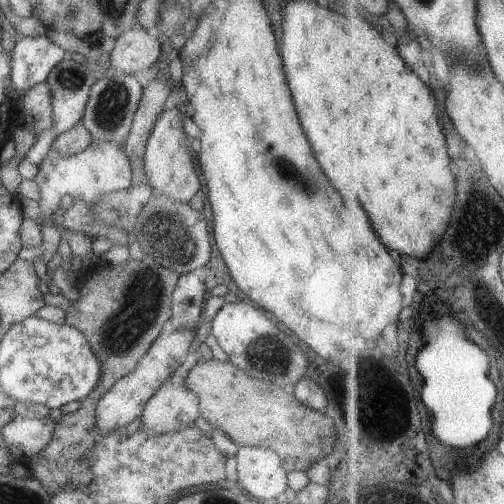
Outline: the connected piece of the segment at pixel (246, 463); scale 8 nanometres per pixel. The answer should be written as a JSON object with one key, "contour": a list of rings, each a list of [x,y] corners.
{"contour":[[[238,446],[236,457],[236,487],[252,498],[271,500],[281,494],[286,484],[286,472],[279,457],[263,447]]]}

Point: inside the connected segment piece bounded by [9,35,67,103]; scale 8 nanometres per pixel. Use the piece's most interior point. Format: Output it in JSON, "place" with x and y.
{"place":[32,58]}

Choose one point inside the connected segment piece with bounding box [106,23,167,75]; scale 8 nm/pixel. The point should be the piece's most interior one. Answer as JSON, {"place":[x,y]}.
{"place":[134,50]}

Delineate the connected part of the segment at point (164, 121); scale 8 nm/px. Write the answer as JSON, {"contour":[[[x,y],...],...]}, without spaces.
{"contour":[[[173,108],[173,110],[162,112],[161,116],[155,120],[143,151],[145,176],[153,194],[161,194],[161,196],[171,198],[173,202],[183,202],[183,204],[187,200],[190,201],[200,188],[199,179],[195,174],[193,158],[189,156],[186,138],[187,136],[185,136],[181,126],[179,112]]]}

